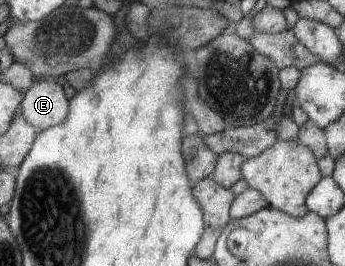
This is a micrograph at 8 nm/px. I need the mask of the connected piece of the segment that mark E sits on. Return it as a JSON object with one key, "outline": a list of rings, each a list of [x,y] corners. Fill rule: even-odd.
{"outline":[[[54,77],[35,80],[22,95],[20,103],[23,119],[36,128],[37,133],[61,123],[68,112],[68,100]]]}

